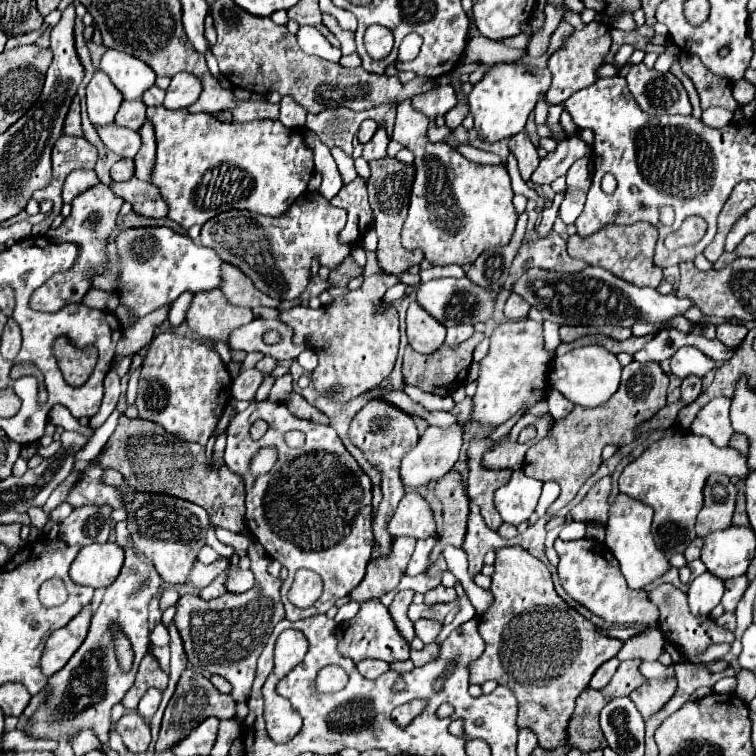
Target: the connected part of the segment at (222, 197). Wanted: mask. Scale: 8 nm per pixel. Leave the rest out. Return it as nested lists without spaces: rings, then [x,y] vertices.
[[[150,106],[148,120],[156,130],[156,160],[152,168],[152,184],[162,192],[168,204],[168,218],[182,228],[204,224],[214,214],[238,208],[266,216],[280,216],[292,202],[306,192],[310,174],[314,172],[313,152],[304,144],[304,130],[290,130],[282,122],[254,120],[254,122],[220,122],[212,114],[190,114],[188,110],[166,110],[164,106]]]

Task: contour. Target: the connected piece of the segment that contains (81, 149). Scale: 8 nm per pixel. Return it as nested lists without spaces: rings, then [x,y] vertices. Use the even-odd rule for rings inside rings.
[[[62,134],[54,148],[52,148],[52,182],[34,192],[34,198],[40,200],[52,200],[54,202],[54,210],[44,223],[32,226],[32,236],[44,236],[50,229],[48,223],[52,222],[60,210],[62,210],[62,184],[66,180],[66,176],[76,170],[76,168],[94,168],[96,164],[96,148],[86,140],[86,138],[74,138],[74,136],[66,136]]]

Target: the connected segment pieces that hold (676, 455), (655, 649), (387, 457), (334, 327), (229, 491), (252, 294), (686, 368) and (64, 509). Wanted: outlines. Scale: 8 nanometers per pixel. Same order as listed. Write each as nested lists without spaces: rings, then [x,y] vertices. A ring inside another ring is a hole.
[[[680,430],[666,434],[660,442],[654,442],[640,458],[630,462],[622,470],[618,478],[620,492],[654,508],[652,534],[654,534],[656,546],[666,556],[684,552],[686,546],[694,540],[696,536],[694,522],[698,512],[702,510],[702,488],[710,472],[744,478],[750,470],[746,466],[746,458],[738,450],[716,448],[708,438],[694,436],[690,432],[682,434]]]
[[[646,630],[624,642],[622,650],[618,652],[618,660],[622,662],[622,660],[638,658],[638,660],[656,662],[664,652],[664,644],[666,644],[666,638],[660,630]]]
[[[368,402],[352,420],[350,424],[350,440],[354,446],[358,446],[366,460],[376,468],[380,470],[382,474],[382,504],[378,508],[378,514],[376,514],[376,520],[374,520],[374,536],[380,544],[380,550],[382,550],[382,556],[390,556],[390,550],[392,550],[392,536],[388,532],[388,520],[394,516],[396,512],[396,506],[398,502],[402,500],[404,496],[404,486],[402,486],[402,480],[400,480],[400,474],[398,474],[398,468],[400,468],[400,460],[402,456],[412,450],[416,444],[418,444],[418,430],[416,430],[416,424],[412,418],[406,418],[406,414],[402,414],[400,410],[394,410],[394,406],[386,406],[386,402]]]
[[[372,274],[364,278],[362,288],[336,298],[334,304],[322,306],[318,310],[308,306],[280,310],[280,320],[294,328],[294,344],[310,342],[312,350],[318,354],[320,364],[312,372],[312,384],[322,396],[346,404],[348,400],[380,386],[380,382],[392,372],[400,342],[398,314],[392,308],[384,314],[376,314],[374,308],[378,306],[384,292],[394,284],[398,284],[398,276],[394,274]],[[334,384],[342,384],[344,392],[330,394]]]
[[[122,416],[122,422],[118,424],[116,432],[110,436],[106,450],[102,452],[102,462],[106,462],[104,468],[116,468],[124,482],[134,488],[136,492],[152,492],[152,494],[168,494],[174,498],[182,498],[188,502],[194,502],[202,508],[208,510],[210,514],[210,522],[214,526],[226,528],[230,532],[244,532],[246,524],[244,524],[244,482],[238,474],[230,472],[226,466],[222,466],[220,470],[214,468],[214,462],[206,460],[206,448],[196,444],[196,442],[186,442],[174,434],[170,434],[168,430],[164,430],[162,426],[150,422],[150,420],[130,420],[126,416]]]
[[[224,264],[222,278],[224,278],[222,292],[234,306],[246,306],[246,308],[256,308],[256,306],[278,308],[280,306],[280,300],[272,300],[272,298],[264,296],[260,290],[254,288],[250,278],[246,278],[246,274],[242,274],[242,270],[238,270],[234,266]]]
[[[692,346],[678,350],[670,358],[670,372],[678,378],[686,378],[686,376],[692,376],[692,374],[704,376],[712,368],[716,368],[716,360],[712,360],[710,356],[702,354],[698,348],[692,348]]]
[[[62,502],[60,506],[56,506],[56,508],[50,512],[50,520],[56,522],[56,524],[60,524],[60,522],[70,514],[70,512],[72,512],[72,506],[66,504],[66,502]]]

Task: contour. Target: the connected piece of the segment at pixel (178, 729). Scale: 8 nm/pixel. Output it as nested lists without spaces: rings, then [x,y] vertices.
[[[184,670],[176,684],[176,690],[166,706],[162,726],[160,726],[160,736],[156,742],[156,752],[164,752],[170,746],[174,746],[174,742],[178,742],[178,738],[184,738],[186,734],[190,734],[190,730],[194,730],[194,726],[198,726],[208,716],[214,716],[220,720],[234,718],[235,706],[234,698],[230,694],[226,696],[226,694],[218,692],[204,674],[194,672],[194,670]]]

